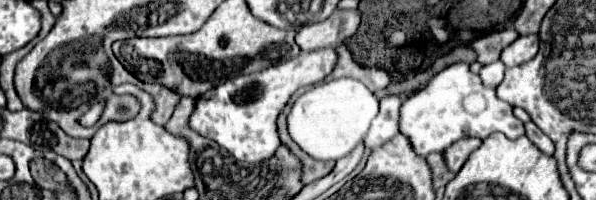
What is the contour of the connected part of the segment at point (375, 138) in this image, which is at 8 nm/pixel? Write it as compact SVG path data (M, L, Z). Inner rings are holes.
M396 95L380 99L380 113L372 121L372 127L364 139L364 145L368 149L374 149L378 145L384 145L394 135L398 135L398 111L400 111L402 99Z

